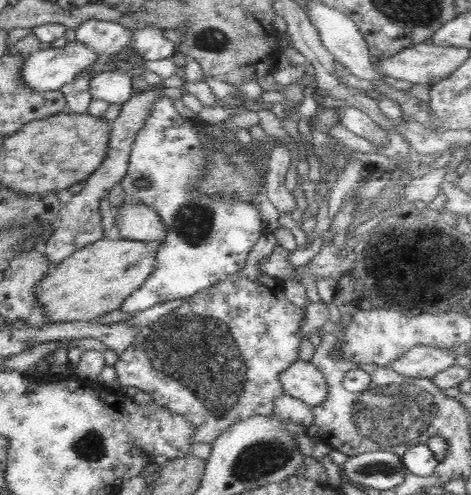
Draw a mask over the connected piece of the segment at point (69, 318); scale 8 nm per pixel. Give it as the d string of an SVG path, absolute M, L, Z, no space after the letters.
M98 240L77 252L67 260L51 267L44 280L34 288L38 303L44 307L46 317L55 323L92 322L98 316L112 312L154 272L160 242L138 240Z

